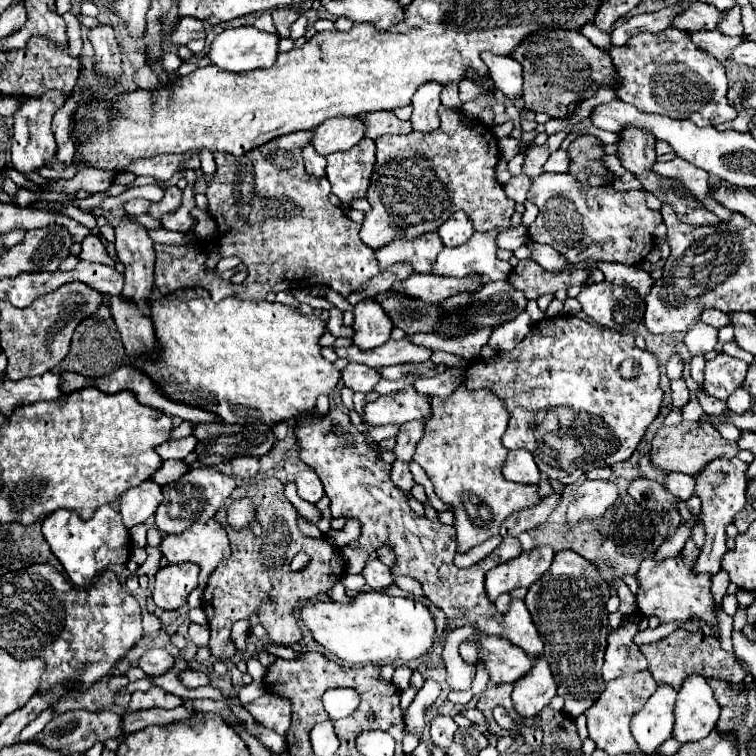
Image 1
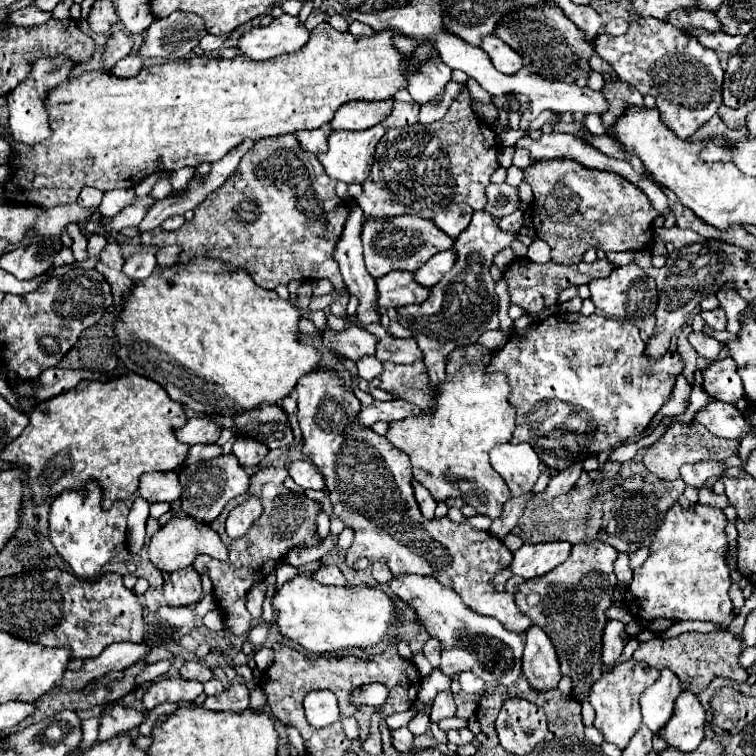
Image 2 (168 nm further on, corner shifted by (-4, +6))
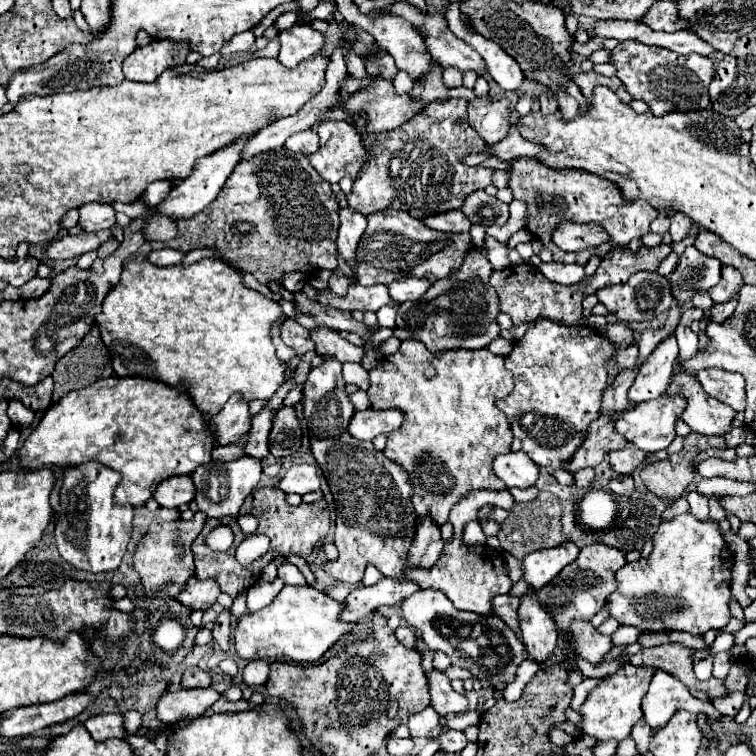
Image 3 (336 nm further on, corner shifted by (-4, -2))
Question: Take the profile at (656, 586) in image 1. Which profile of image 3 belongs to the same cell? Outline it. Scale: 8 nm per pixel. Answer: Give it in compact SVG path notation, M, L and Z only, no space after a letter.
M690 512L686 514L680 514L668 522L662 522L658 526L658 532L654 534L654 550L648 558L640 558L638 562L628 562L624 568L620 568L616 572L616 580L618 580L618 588L612 592L612 596L608 596L608 614L612 618L616 618L620 622L620 626L634 626L638 632L670 632L670 630L684 630L684 632L690 632L690 634L704 634L712 628L722 628L726 624L726 598L728 598L728 592L726 592L726 582L728 582L728 576L726 572L730 572L734 566L734 558L732 558L732 552L728 550L724 538L722 538L722 532L718 530L718 524L716 522L700 522L696 520Z

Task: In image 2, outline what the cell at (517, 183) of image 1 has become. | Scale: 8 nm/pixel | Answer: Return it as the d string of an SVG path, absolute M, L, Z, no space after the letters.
M488 184L486 188L486 210L492 216L506 216L510 212L514 212L520 206L520 196L518 196L518 188L510 186L510 184Z

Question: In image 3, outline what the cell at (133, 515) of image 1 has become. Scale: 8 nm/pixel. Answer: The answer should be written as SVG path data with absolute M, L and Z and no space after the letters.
M172 476L156 488L154 500L164 508L180 508L184 504L190 504L194 494L196 488L190 476Z

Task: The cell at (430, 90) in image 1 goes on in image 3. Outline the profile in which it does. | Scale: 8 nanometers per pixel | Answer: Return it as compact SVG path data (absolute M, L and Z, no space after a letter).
M352 10L350 14L346 14L346 20L348 20L348 22L354 22L354 24L358 24L358 28L364 28L366 32L370 32L370 34L376 38L378 46L380 46L384 52L388 52L388 54L396 60L398 70L406 70L406 72L412 76L412 80L418 80L420 76L428 74L428 70L430 70L430 60L432 60L432 58L428 56L428 52L426 52L426 48L424 48L424 40L422 40L420 34L412 28L412 24L408 24L406 20L400 20L400 16L396 18L396 16L380 14L380 16L376 16L376 18L370 18L370 16L364 16L364 14L358 12L358 10Z

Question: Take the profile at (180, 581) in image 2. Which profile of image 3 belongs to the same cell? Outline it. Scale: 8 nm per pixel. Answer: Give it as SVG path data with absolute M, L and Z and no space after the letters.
M192 576L184 592L180 592L178 600L190 610L206 610L216 602L218 594L220 586L214 580L198 580L196 576Z

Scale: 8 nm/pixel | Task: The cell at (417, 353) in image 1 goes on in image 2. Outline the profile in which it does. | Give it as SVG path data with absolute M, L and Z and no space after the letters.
M350 326L342 332L324 332L322 342L326 348L340 352L354 362L362 356L374 356L376 354L376 336L372 336L368 330L360 326Z

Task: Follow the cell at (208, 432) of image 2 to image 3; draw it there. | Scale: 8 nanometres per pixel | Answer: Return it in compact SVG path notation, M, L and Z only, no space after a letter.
M232 396L226 406L212 418L210 430L220 444L234 444L250 432L250 420L252 414L248 410L248 402L242 396Z

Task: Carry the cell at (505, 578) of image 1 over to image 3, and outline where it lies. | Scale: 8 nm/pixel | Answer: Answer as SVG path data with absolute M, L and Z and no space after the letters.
M564 542L562 546L548 548L548 550L536 550L524 556L522 568L524 568L524 580L534 588L540 590L546 586L558 572L574 562L578 558L580 548L574 542Z

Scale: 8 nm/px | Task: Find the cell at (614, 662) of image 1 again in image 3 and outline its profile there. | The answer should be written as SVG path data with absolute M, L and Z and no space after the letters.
M574 620L570 624L570 636L572 636L572 646L576 648L576 654L592 664L600 664L602 658L612 648L610 636L598 634L598 630L590 622Z

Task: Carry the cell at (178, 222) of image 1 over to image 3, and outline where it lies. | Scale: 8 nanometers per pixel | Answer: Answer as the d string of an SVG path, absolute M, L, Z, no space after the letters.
M150 216L148 224L142 228L142 232L148 242L154 242L154 240L166 242L176 236L176 224L174 224L174 220L168 220L168 216Z

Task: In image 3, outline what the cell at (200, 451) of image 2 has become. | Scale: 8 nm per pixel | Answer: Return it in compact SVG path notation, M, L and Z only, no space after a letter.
M228 444L228 446L216 446L212 450L212 458L214 460L236 460L236 458L242 458L244 456L244 448L238 446L238 444Z

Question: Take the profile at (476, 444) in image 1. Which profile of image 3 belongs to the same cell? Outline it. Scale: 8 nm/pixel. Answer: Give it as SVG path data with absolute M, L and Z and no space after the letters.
M404 340L398 348L398 352L384 356L376 368L370 372L370 404L374 410L386 410L386 408L398 408L404 412L404 424L396 432L388 434L388 442L384 448L384 456L388 460L398 462L404 466L412 480L412 506L418 516L418 522L422 518L430 516L438 526L442 526L448 520L450 508L468 494L468 490L488 488L488 490L506 490L506 484L494 476L492 462L498 454L510 452L512 444L512 430L508 426L506 416L496 408L498 398L506 398L512 388L512 374L504 366L504 358L492 354L488 348L480 350L452 350L452 352L440 352L440 356L432 356L424 344L418 340Z

